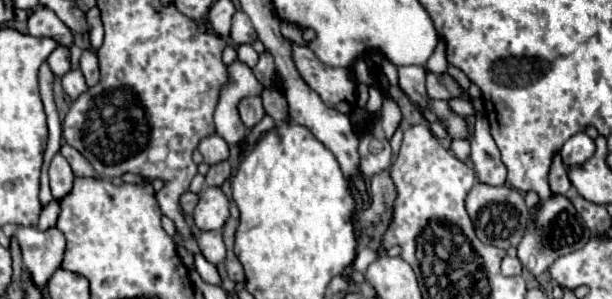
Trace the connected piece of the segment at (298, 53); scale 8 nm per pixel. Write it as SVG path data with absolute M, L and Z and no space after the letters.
M292 43L292 57L298 73L302 73L302 79L310 85L310 89L322 97L324 105L330 105L330 109L340 113L352 111L356 105L356 83L350 69L322 65L306 45Z

